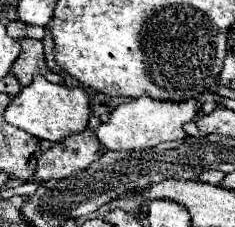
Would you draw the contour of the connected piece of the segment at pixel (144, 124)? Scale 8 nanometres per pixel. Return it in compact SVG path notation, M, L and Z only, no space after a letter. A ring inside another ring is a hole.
M142 95L138 99L130 99L128 103L118 105L114 109L112 117L96 129L96 135L98 135L100 143L110 151L150 149L162 141L178 141L178 139L186 137L184 125L198 115L202 101L204 101L204 95L192 97L188 101L176 101L176 103L172 103L172 101L166 103L166 101L152 99L150 95Z

